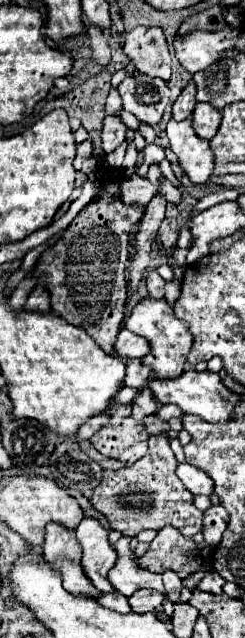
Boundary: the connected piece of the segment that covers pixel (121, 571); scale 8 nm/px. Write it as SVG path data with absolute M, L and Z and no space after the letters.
M121 537L113 547L117 551L117 561L111 567L107 579L111 581L111 585L115 587L115 591L119 591L125 597L131 597L137 589L155 589L155 591L163 591L163 579L157 573L151 573L143 567L137 565L135 555L129 547L131 539L129 537Z

